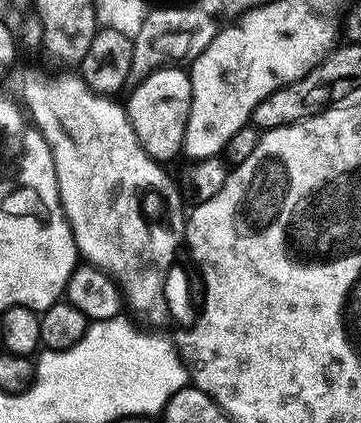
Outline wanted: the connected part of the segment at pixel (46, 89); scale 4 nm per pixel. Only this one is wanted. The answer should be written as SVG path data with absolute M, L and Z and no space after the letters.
M78 75L42 77L39 81L26 81L22 85L20 101L29 120L30 117L34 120L31 121L33 128L50 144L58 180L58 198L62 201L62 210L66 222L70 224L79 254L89 264L103 269L107 275L114 278L114 282L122 290L125 304L134 308L133 316L143 326L170 325L172 320L164 293L165 277L170 266L175 264L174 252L178 249L178 241L180 245L180 237L168 226L161 225L161 220L151 219L144 214L143 194L146 190L154 190L170 195L174 185L170 182L169 175L162 170L165 168L149 157L140 139L136 139L136 131L132 131L132 123L126 118L125 108L114 102L117 100L89 89Z

